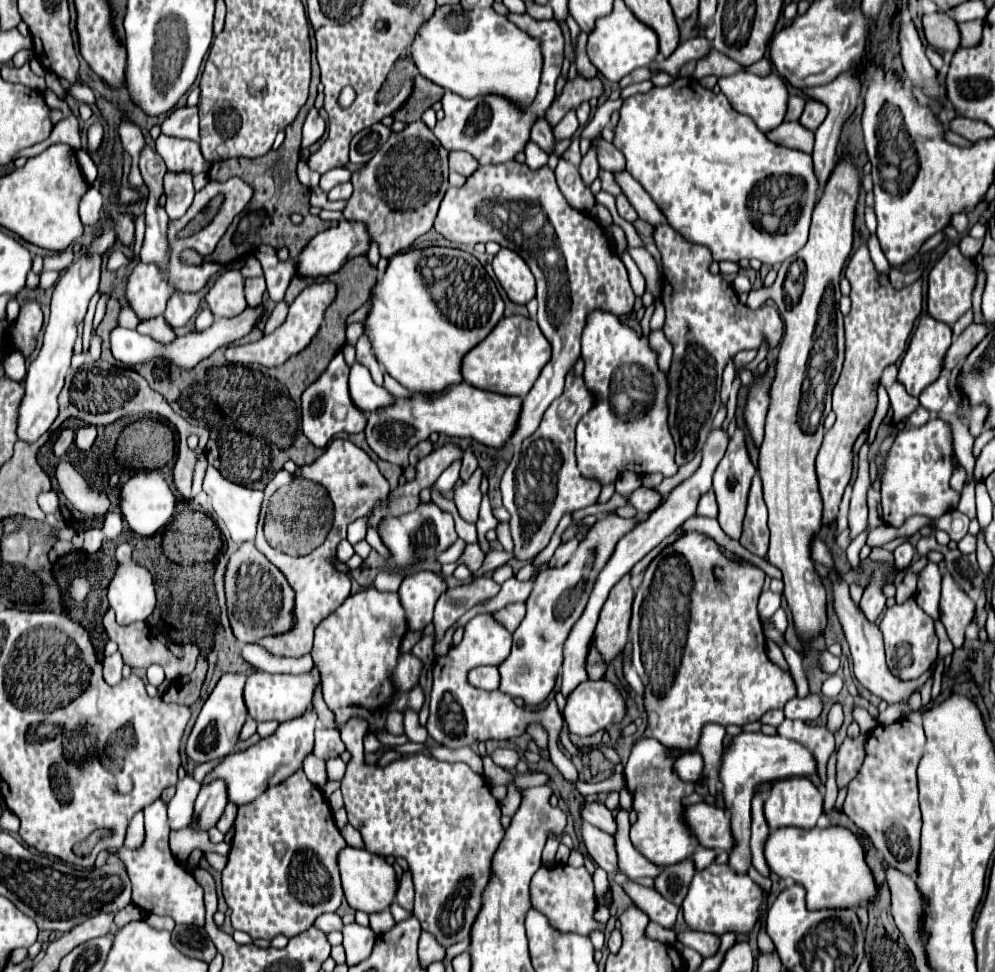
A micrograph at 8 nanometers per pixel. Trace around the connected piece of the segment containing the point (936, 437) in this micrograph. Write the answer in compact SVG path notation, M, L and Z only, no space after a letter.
M932 418L922 427L910 427L898 433L882 473L882 519L886 525L900 527L912 515L938 519L958 507L954 489L950 487L952 475L952 433L939 418Z

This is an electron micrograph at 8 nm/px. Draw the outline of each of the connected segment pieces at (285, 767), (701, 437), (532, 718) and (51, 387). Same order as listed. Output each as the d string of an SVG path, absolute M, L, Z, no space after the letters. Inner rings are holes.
M314 709L306 711L304 715L284 721L278 725L278 729L270 735L260 739L256 745L248 747L246 751L240 753L232 753L226 755L202 781L202 785L208 785L216 779L222 779L226 783L226 793L228 793L228 801L234 805L246 805L250 801L254 801L268 785L276 785L282 783L282 779L286 779L290 773L294 773L296 769L300 769L304 757L308 753L312 753L312 743L314 743L314 729L316 729L316 721L318 715Z
M656 225L654 227L654 241L662 257L662 269L664 269L664 279L662 287L670 287L668 293L662 295L662 303L666 307L666 323L664 323L664 335L666 339L674 345L674 357L670 371L666 375L668 379L668 427L676 443L676 465L684 465L698 451L702 451L712 419L720 409L720 385L722 385L722 369L726 363L744 349L758 349L762 345L762 339L768 339L770 347L776 347L782 339L782 319L778 311L770 305L762 305L758 311L748 309L742 305L736 297L734 287L722 277L722 275L712 275L710 273L710 263L712 255L706 251L706 247L694 247L692 243L686 243L670 225Z
M476 615L470 619L464 627L464 635L458 647L452 647L448 655L438 657L434 661L434 685L430 693L430 717L428 717L428 735L448 747L448 749L460 749L470 747L474 741L486 741L486 739L514 739L526 733L526 729L532 723L540 723L548 733L548 747L552 755L552 763L556 769L564 775L566 781L576 781L578 771L572 765L568 757L558 749L556 741L562 731L562 717L556 701L552 699L546 707L540 707L536 711L528 711L518 707L510 695L498 693L498 691L482 691L468 683L466 675L472 667L478 665L500 665L506 655L510 655L512 647L512 635L506 631L504 625L500 625L494 615Z
M82 253L78 261L74 261L60 279L54 285L52 303L50 303L50 319L44 331L44 343L38 353L38 357L30 363L28 375L26 375L26 395L18 409L18 439L32 443L42 433L46 433L52 425L52 421L58 417L58 403L56 397L64 387L64 377L70 369L72 359L72 347L76 341L76 329L78 323L82 323L88 303L92 295L98 291L100 281L100 269L102 269L102 255L100 253Z

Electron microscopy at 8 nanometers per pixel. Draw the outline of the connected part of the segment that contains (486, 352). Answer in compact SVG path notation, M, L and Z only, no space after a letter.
M512 315L500 319L496 327L486 335L486 339L482 339L476 347L472 347L472 351L462 357L460 373L466 383L478 389L522 397L530 391L534 379L538 379L538 371L542 371L546 359L550 359L550 343L542 331L538 331L538 323L530 317Z

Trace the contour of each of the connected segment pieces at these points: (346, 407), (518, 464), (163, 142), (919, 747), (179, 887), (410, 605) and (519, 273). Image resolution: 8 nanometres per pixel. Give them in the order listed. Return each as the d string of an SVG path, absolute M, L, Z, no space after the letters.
M338 353L326 371L304 389L302 393L302 433L316 445L326 447L326 443L338 433L360 433L366 427L366 413L358 413L348 395L348 371L344 355Z
M570 371L566 375L564 393L546 409L546 415L542 417L540 427L522 441L518 451L514 451L512 461L508 463L508 467L502 475L500 489L502 489L502 497L504 497L504 507L510 513L508 523L510 523L510 533L512 533L512 541L514 541L512 555L516 561L532 561L550 543L550 537L554 535L560 519L566 513L572 513L576 509L588 507L598 501L602 485L596 479L584 477L578 471L576 457L574 457L574 429L576 429L578 421L592 409L592 405L594 405L594 395L586 387L582 375L576 375L574 371Z
M160 133L160 137L154 143L156 153L166 161L166 167L190 167L192 175L208 169L208 163L202 157L200 145L196 141Z
M900 719L892 725L876 725L864 741L864 763L858 775L848 783L844 813L874 843L886 863L898 867L906 875L914 875L918 867L920 839L920 807L916 787L916 767L924 753L924 729L918 721Z
M156 799L148 807L144 807L146 815L146 841L138 849L120 849L118 857L126 861L128 875L132 879L132 903L138 905L146 913L168 915L176 923L182 925L198 925L204 927L204 899L202 887L196 883L192 873L188 873L172 855L168 847L168 817L166 803Z
M416 571L400 585L400 601L406 609L410 631L424 629L433 620L438 597L446 591L446 581L434 571Z
M500 249L500 253L492 261L492 267L512 303L526 305L530 299L534 299L536 295L534 275L518 253L510 249Z

